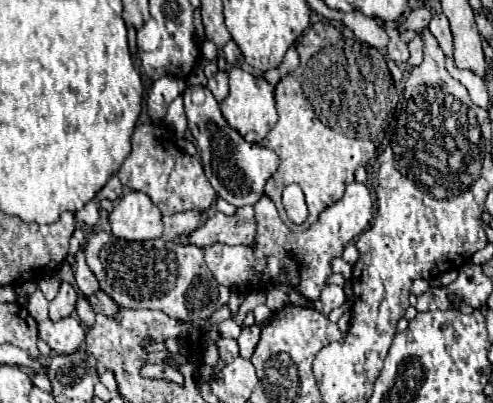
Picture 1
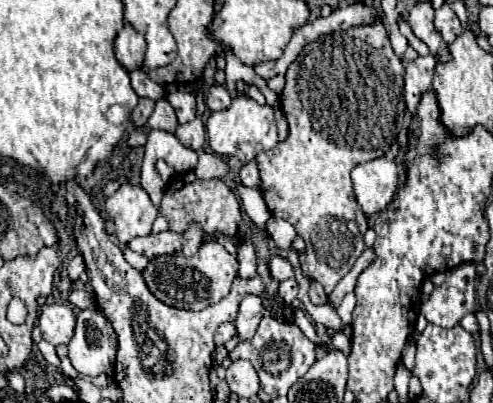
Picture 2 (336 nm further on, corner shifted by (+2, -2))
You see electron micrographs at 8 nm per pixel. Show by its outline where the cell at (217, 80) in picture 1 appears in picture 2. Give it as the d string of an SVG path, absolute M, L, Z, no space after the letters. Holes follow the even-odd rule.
M222 85L210 87L210 91L206 95L206 105L210 111L224 111L224 109L228 109L230 103L232 103L232 99L230 99L226 87L222 87Z

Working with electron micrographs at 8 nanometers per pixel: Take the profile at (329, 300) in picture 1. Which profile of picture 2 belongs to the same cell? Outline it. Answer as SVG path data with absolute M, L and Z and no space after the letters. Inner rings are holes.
M352 27L334 35L328 35L316 43L312 43L300 57L288 67L286 73L286 87L280 93L280 105L286 113L290 135L288 141L278 143L274 149L264 151L256 157L260 165L260 177L262 177L262 195L264 201L274 217L282 217L294 225L298 235L304 239L306 249L298 253L300 257L300 269L304 275L308 275L312 281L318 281L324 291L330 295L332 289L338 285L338 281L352 269L356 259L366 249L364 245L364 233L368 229L368 219L360 205L356 203L350 171L366 161L372 161L376 157L382 157L386 153L386 147L390 149L394 135L392 125L398 121L398 113L404 113L404 75L394 71L392 75L382 77L382 105L376 103L374 89L366 85L366 81L350 80L348 77L348 63L346 56L354 60L354 35Z

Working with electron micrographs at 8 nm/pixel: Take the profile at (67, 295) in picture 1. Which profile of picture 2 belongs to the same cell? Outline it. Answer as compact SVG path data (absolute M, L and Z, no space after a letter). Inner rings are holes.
M80 253L68 263L68 273L70 273L70 279L72 281L76 281L84 273L84 259L82 259Z

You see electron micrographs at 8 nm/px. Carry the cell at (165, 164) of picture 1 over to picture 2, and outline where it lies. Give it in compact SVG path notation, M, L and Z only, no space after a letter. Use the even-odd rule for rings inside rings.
M200 153L198 157L198 165L196 165L196 175L204 177L204 179L214 179L214 177L224 177L230 171L230 165L212 153Z

